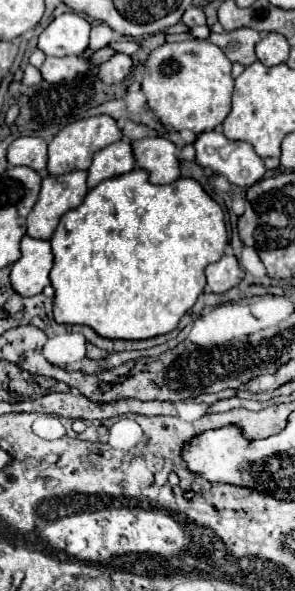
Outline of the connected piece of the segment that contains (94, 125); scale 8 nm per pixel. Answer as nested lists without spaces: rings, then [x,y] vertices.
[[[97,115],[97,117],[87,117],[87,119],[81,119],[81,121],[73,121],[65,129],[61,129],[53,137],[53,141],[49,143],[47,173],[63,175],[63,173],[69,173],[69,171],[75,171],[75,169],[89,169],[89,165],[93,161],[93,155],[99,149],[119,141],[121,137],[123,137],[123,133],[117,127],[117,121],[109,115]]]

